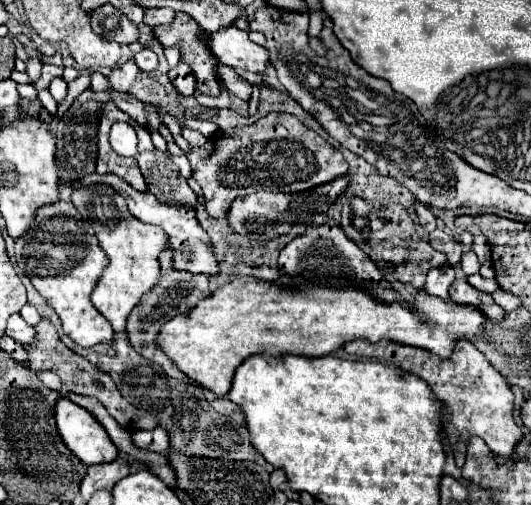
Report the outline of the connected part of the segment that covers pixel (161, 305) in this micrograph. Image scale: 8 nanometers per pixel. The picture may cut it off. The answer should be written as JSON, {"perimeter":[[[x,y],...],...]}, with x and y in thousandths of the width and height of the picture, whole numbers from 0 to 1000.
{"perimeter":[[[311,495],[303,507],[299,507],[299,519],[303,519],[303,554],[299,562],[269,586],[269,594],[262,598],[262,606],[247,618],[243,634],[239,634],[239,665],[247,673],[247,685],[269,705],[269,709],[281,709],[296,721],[307,725],[311,741],[318,741],[322,749],[333,749],[341,756],[360,756],[356,749],[348,749],[348,741],[341,741],[333,733],[333,725],[326,725],[326,713],[307,697],[299,693],[296,685],[296,665],[299,665],[299,653],[303,646],[322,634],[326,626],[333,622],[352,622],[367,610],[367,602],[382,590],[394,590],[397,586],[397,574],[394,574],[394,547],[386,543],[352,543],[348,535],[330,535],[326,531],[326,499]]]}

